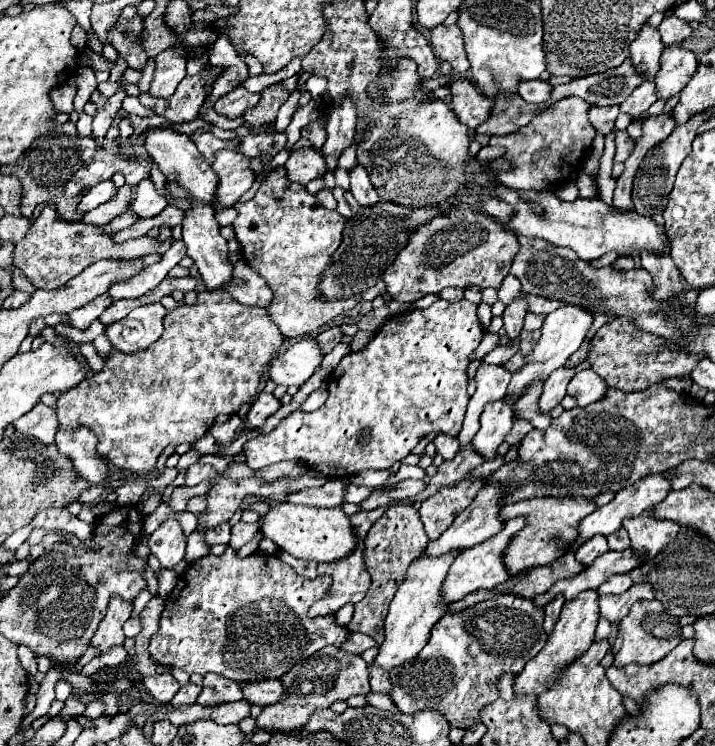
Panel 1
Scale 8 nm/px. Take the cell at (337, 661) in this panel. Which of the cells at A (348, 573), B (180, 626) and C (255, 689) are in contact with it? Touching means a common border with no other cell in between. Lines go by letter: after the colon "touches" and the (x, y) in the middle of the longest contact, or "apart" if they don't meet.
A: apart
B: touches (294, 665)
C: touches (279, 698)

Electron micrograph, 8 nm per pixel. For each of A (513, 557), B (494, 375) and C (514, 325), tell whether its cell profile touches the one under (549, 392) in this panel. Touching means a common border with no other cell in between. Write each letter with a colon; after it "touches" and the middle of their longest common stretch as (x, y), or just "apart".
A: apart
B: apart
C: apart

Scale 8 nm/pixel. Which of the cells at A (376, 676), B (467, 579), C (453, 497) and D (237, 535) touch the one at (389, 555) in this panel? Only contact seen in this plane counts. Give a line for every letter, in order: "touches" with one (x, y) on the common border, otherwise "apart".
A: apart
B: apart
C: touches (423, 526)
D: apart

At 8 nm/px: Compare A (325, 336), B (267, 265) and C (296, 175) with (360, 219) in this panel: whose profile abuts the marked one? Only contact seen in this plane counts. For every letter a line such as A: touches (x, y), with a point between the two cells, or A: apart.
A: apart
B: touches (325, 268)
C: apart

